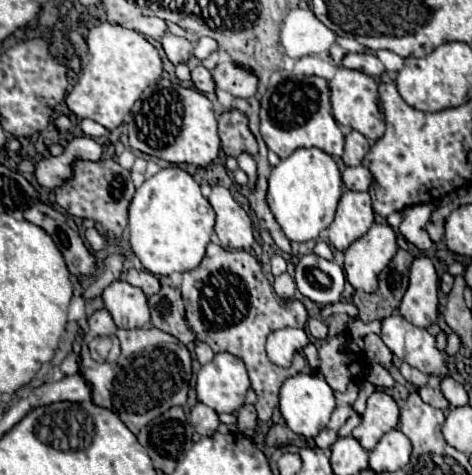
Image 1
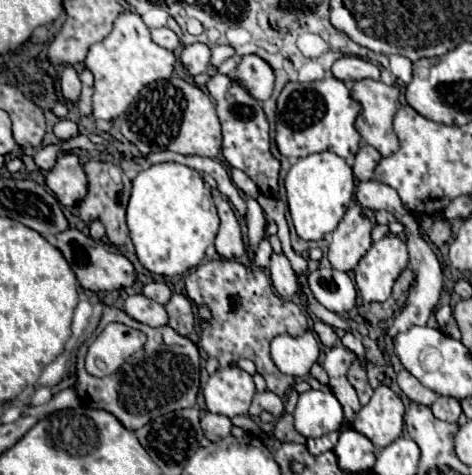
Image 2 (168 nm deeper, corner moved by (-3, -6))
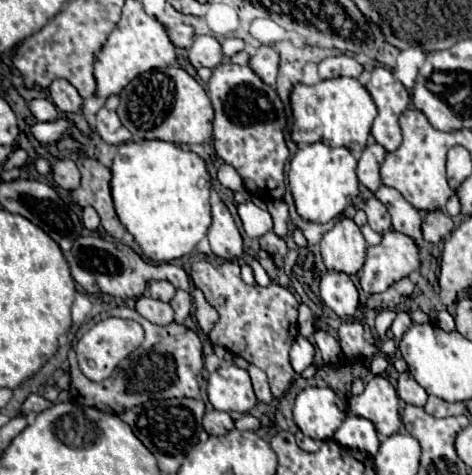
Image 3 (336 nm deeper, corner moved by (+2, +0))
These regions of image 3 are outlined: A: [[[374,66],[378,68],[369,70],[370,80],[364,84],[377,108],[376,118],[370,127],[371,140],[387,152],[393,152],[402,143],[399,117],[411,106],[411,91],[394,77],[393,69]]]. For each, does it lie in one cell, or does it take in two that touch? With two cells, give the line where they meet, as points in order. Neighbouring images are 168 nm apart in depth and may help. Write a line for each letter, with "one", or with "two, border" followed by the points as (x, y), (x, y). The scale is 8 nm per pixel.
A: one

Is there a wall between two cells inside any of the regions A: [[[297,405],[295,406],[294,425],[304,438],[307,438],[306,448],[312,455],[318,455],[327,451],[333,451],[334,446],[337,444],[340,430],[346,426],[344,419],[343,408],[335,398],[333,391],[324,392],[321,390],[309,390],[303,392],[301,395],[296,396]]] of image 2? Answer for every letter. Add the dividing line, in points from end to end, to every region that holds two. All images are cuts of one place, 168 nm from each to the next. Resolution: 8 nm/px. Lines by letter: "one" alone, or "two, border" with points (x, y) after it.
A: two, border (339, 431), (331, 431), (316, 438), (308, 439)

